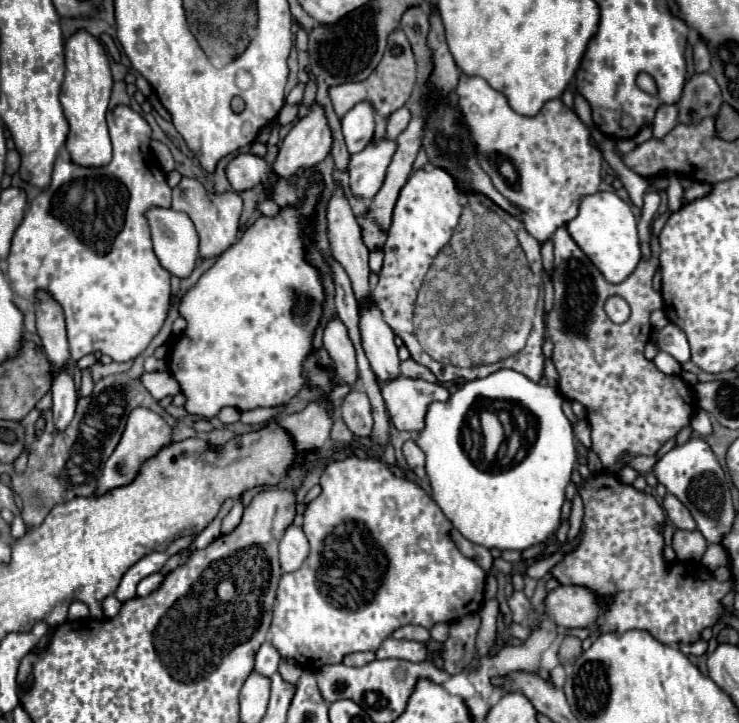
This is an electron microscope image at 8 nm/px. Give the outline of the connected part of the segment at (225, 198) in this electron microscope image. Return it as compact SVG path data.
M182 177L182 181L172 189L172 207L176 211L186 211L194 221L196 231L200 235L200 257L222 255L230 245L236 243L238 219L242 213L242 199L236 191L226 191L222 195L210 193L200 181Z

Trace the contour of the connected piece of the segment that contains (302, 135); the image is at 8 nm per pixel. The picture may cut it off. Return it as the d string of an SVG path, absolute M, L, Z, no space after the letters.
M312 105L310 107L310 113L300 119L292 131L286 135L286 139L282 141L280 145L280 151L278 151L278 157L276 161L272 163L272 169L270 169L270 177L268 177L268 189L266 189L266 197L272 197L272 189L274 185L284 179L284 181L290 181L298 169L304 169L304 167L314 167L316 163L320 163L328 153L330 153L330 147L332 147L332 135L330 135L330 127L326 123L326 115L324 115L324 109L320 105Z

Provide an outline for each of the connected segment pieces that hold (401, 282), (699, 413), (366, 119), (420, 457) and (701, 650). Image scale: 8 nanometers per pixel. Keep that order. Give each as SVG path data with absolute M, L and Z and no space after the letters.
M432 169L432 171L416 171L410 175L408 183L402 187L400 197L396 201L394 207L394 217L392 217L392 225L388 229L388 237L384 243L384 265L380 271L380 281L376 285L376 291L372 291L374 301L378 303L378 307L384 313L386 323L390 325L390 329L394 331L394 335L398 335L404 345L408 347L412 359L416 359L420 365L432 369L432 373L438 377L440 383L444 381L472 381L476 377L486 377L502 367L514 369L522 375L526 375L530 381L540 381L540 377L544 375L544 353L542 353L542 343L544 343L544 329L532 329L528 343L522 351L518 351L516 355L498 361L494 365L484 365L484 367L454 367L454 365L442 365L438 361L434 361L418 343L416 335L414 335L414 325L412 325L412 317L414 317L414 303L416 303L416 295L418 289L424 281L426 271L430 269L434 257L442 251L442 247L450 241L454 229L458 227L460 221L460 211L464 207L464 199L458 193L458 189L454 187L454 179L450 179L450 175L446 175L446 171L442 169Z
M696 409L694 417L692 417L692 429L694 429L698 435L702 435L702 437L706 437L706 435L710 435L710 433L712 433L710 417L708 417L708 413L706 413L706 411Z
M368 101L356 103L342 117L342 133L350 153L358 153L374 137L374 109Z
M406 441L404 447L402 447L402 453L404 453L404 459L408 463L408 467L420 477L424 479L426 477L426 469L424 469L424 461L426 461L426 455L422 453L422 449L416 445L416 441Z
M702 639L699 641L693 643L693 644L686 644L686 643L680 643L679 644L680 650L685 655L695 655L700 656L706 653L708 648L708 643Z

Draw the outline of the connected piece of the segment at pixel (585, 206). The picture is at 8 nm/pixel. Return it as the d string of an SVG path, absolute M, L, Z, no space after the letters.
M598 191L594 195L586 195L580 199L578 215L566 225L570 237L576 245L590 257L590 261L598 267L610 283L622 283L640 261L640 241L636 229L636 217L626 201L622 201L616 193Z

